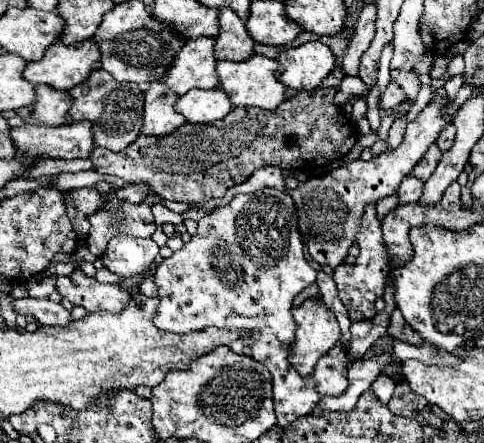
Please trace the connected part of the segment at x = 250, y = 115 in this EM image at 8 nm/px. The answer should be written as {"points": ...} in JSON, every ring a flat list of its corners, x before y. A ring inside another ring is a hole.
{"points":[[321,89,315,91,297,91,291,99,283,101,277,111,259,111,255,107,235,107,223,119,215,123,203,125,181,125,171,135,163,137,145,137,139,135,135,143,119,153,111,153,105,147,95,147,91,153,93,169,103,175,115,175,129,183,147,183,151,185,153,193,159,193,167,201,183,201,183,203,201,203,213,197,223,197,225,191,237,183,247,181,251,173,255,173,263,165,273,165,279,169,291,171,307,171,323,167,343,155,347,155,357,137,359,127,347,119,341,107,333,105,335,89]]}

